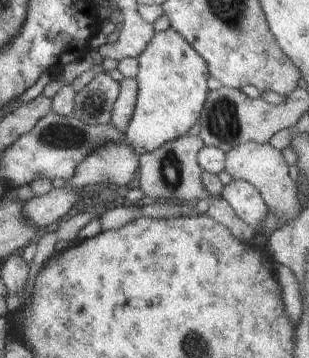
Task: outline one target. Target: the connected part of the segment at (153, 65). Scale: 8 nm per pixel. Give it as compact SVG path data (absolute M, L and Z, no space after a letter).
M166 29L155 32L146 50L137 58L139 69L136 75L138 83L138 96L136 106L125 130L125 141L139 156L147 152L158 150L165 142L176 140L188 134L188 130L200 120L209 89L206 81L211 76L206 61L176 32Z

